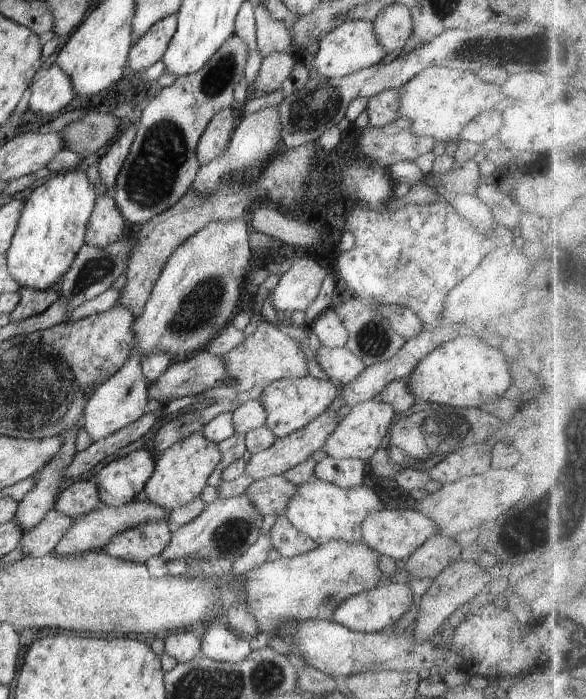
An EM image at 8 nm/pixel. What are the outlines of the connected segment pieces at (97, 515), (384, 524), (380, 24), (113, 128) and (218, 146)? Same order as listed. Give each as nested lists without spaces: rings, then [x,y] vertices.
[[[143,496],[118,507],[102,504],[98,509],[90,513],[85,513],[83,516],[76,517],[74,526],[72,526],[72,529],[68,530],[68,532],[64,534],[64,537],[56,544],[54,552],[59,556],[74,556],[94,550],[103,551],[112,539],[112,536],[124,532],[124,530],[128,530],[128,528],[132,528],[132,526],[144,524],[144,522],[148,522],[148,520],[164,520],[169,523],[168,515],[169,512],[160,506],[156,506],[156,504],[152,504],[152,502],[149,502]]]
[[[378,510],[372,512],[362,524],[362,543],[394,561],[408,559],[434,534],[438,534],[434,520],[414,510]]]
[[[401,3],[390,4],[382,8],[373,26],[376,40],[386,54],[404,49],[413,32],[411,12]]]
[[[90,111],[86,116],[70,122],[62,131],[62,140],[67,150],[94,154],[104,148],[106,144],[114,142],[120,134],[120,118],[113,114],[101,114]]]
[[[232,108],[218,112],[210,120],[197,145],[197,160],[200,166],[212,162],[214,158],[224,153],[224,150],[228,148],[230,136],[235,130],[234,126],[236,122],[234,122]]]

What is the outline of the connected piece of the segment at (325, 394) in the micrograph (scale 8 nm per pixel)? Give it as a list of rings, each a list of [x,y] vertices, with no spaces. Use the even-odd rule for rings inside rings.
[[[309,375],[298,380],[290,380],[290,378],[276,380],[265,388],[259,398],[267,415],[265,426],[268,426],[277,438],[296,432],[328,411],[338,394],[334,382],[319,380]]]

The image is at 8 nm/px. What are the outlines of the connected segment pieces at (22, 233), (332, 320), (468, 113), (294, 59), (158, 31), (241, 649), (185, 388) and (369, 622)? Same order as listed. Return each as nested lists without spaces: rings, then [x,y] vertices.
[[[70,170],[56,173],[54,178],[34,188],[24,201],[18,228],[6,252],[10,276],[21,288],[48,290],[72,266],[76,254],[85,244],[86,228],[98,196],[95,187],[88,180],[84,170]]]
[[[329,308],[317,316],[308,327],[308,332],[314,332],[323,347],[344,348],[348,344],[348,328],[334,308]]]
[[[430,66],[416,74],[401,88],[398,106],[403,117],[412,120],[412,132],[416,136],[428,136],[438,143],[447,144],[461,139],[462,130],[472,118],[492,109],[498,110],[498,104],[488,104],[490,84],[480,84],[476,73],[463,72],[446,67]]]
[[[284,52],[268,54],[254,80],[254,92],[270,94],[274,90],[281,90],[283,82],[286,82],[286,78],[290,76],[290,72],[293,72],[294,66],[301,58],[297,54]]]
[[[173,13],[160,22],[156,22],[138,42],[130,48],[128,63],[132,72],[148,70],[150,66],[161,62],[177,28],[178,16]]]
[[[216,619],[198,631],[202,635],[202,654],[210,660],[228,663],[246,660],[252,652],[250,640],[240,637],[222,623]]]
[[[200,351],[186,360],[171,363],[168,370],[156,382],[152,382],[152,386],[148,386],[148,399],[158,400],[165,406],[178,398],[199,395],[206,390],[222,387],[228,378],[226,372],[228,372],[226,364],[220,356],[212,356],[210,352]]]
[[[409,583],[381,584],[376,589],[362,592],[356,596],[346,598],[340,606],[336,606],[332,614],[332,622],[342,625],[349,630],[362,633],[382,632],[384,628],[394,627],[413,604],[414,593]]]

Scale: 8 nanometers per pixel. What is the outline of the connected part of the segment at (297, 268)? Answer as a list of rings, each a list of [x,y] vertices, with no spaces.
[[[296,256],[294,264],[269,295],[274,308],[282,312],[303,311],[312,304],[319,295],[324,279],[324,270],[311,257]]]

